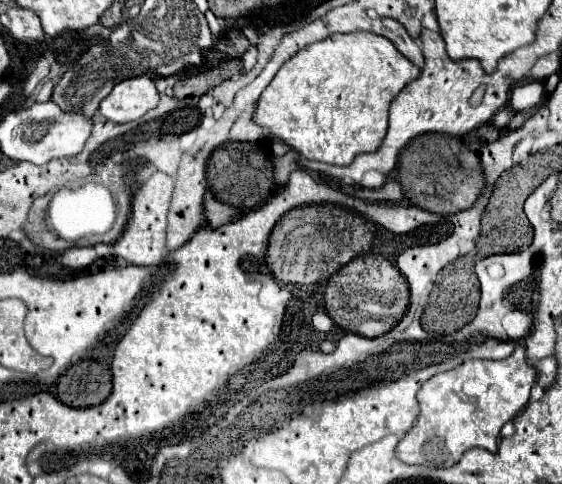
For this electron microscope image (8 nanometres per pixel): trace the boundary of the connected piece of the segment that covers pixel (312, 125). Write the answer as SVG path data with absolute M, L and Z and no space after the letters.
M370 32L332 34L302 48L278 70L256 104L254 122L266 126L276 138L286 142L308 160L346 166L358 154L374 152L382 144L388 128L388 106L392 98L396 98L396 94L418 74L420 70L408 58L404 58L384 36Z

